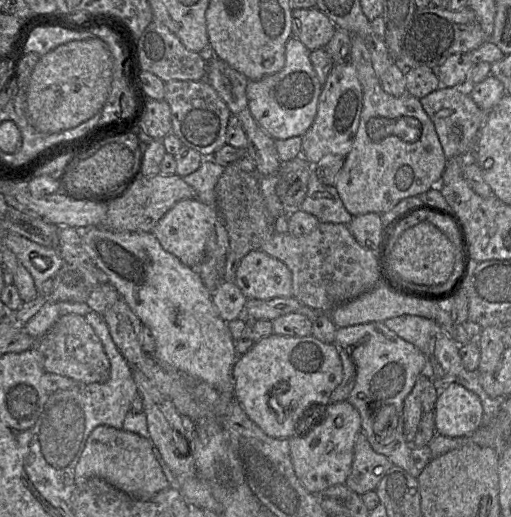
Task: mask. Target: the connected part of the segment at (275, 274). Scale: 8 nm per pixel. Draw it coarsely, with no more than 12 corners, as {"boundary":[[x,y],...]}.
{"boundary":[[260,249],[236,270],[248,299],[293,297],[289,268]]}

